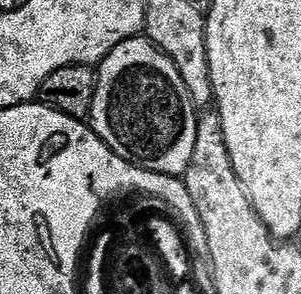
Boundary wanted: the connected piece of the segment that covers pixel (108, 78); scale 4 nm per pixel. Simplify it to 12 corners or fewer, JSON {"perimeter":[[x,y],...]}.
{"perimeter":[[145,35],[97,65],[88,117],[124,162],[185,177],[199,113]]}

